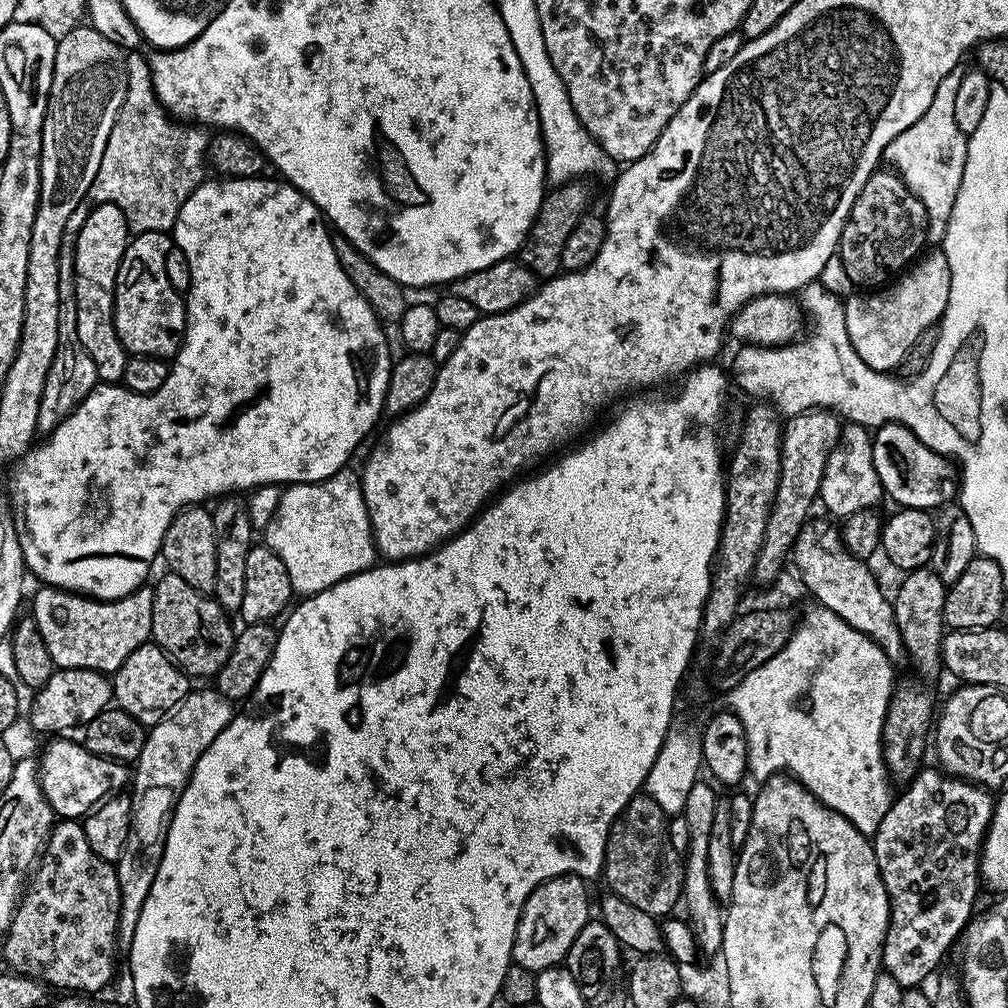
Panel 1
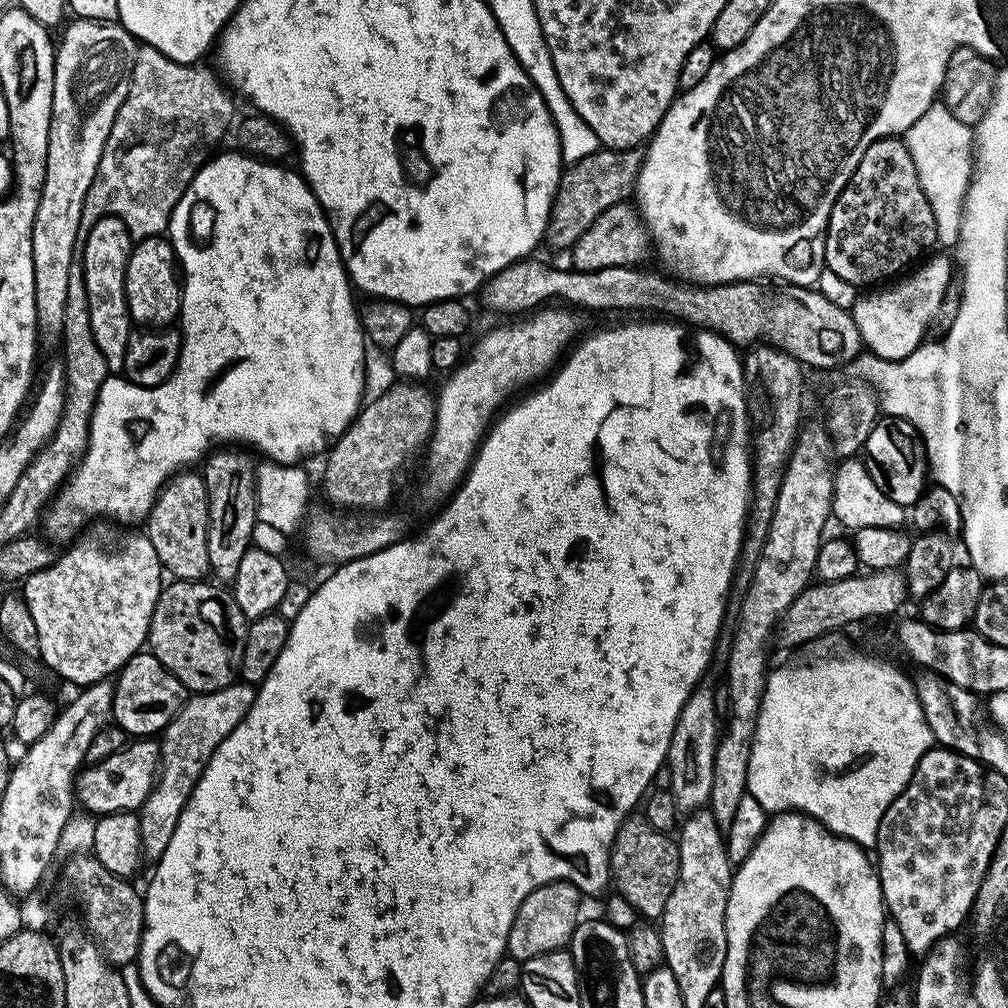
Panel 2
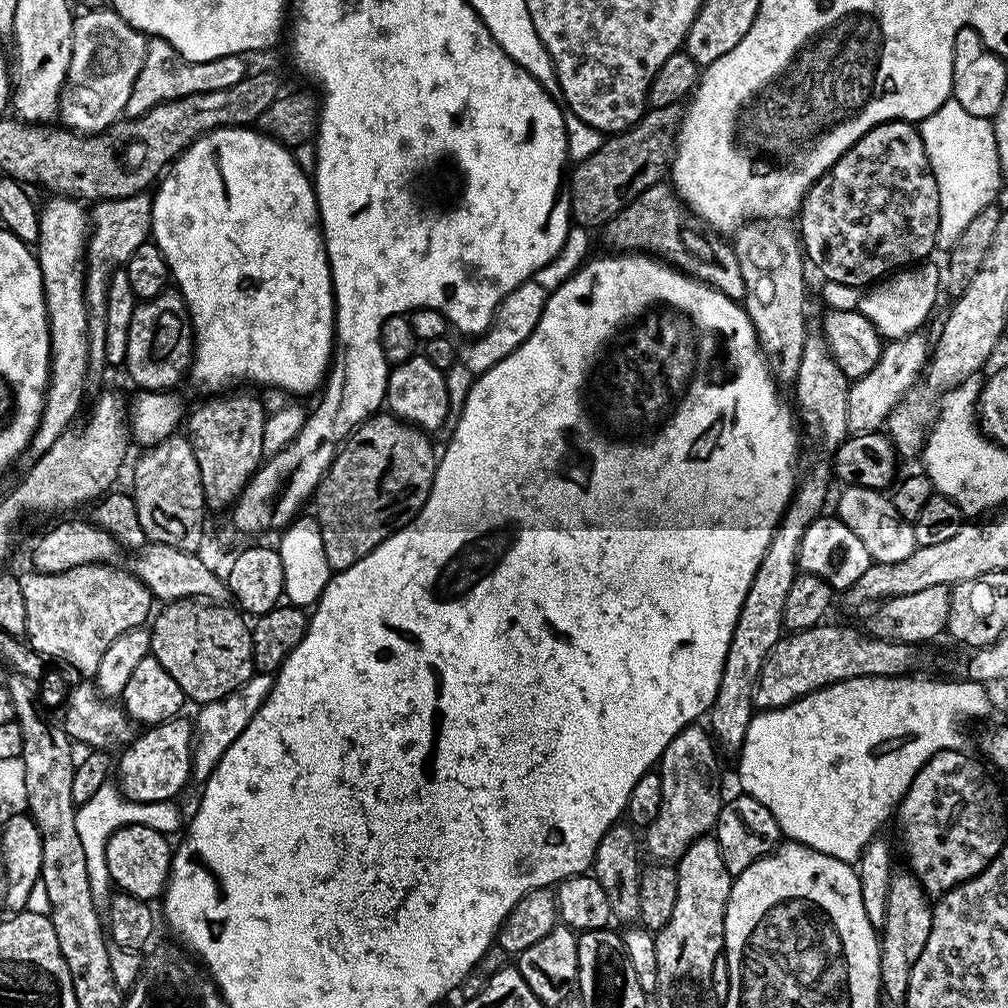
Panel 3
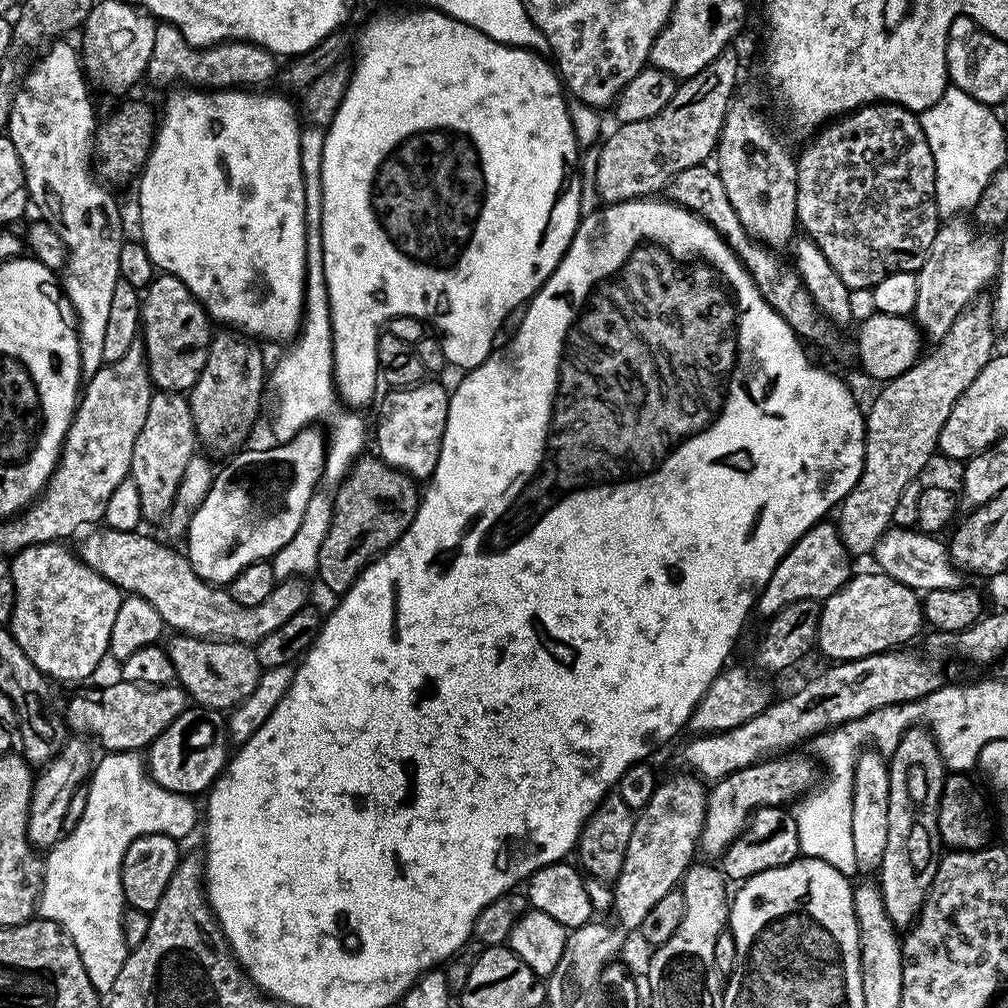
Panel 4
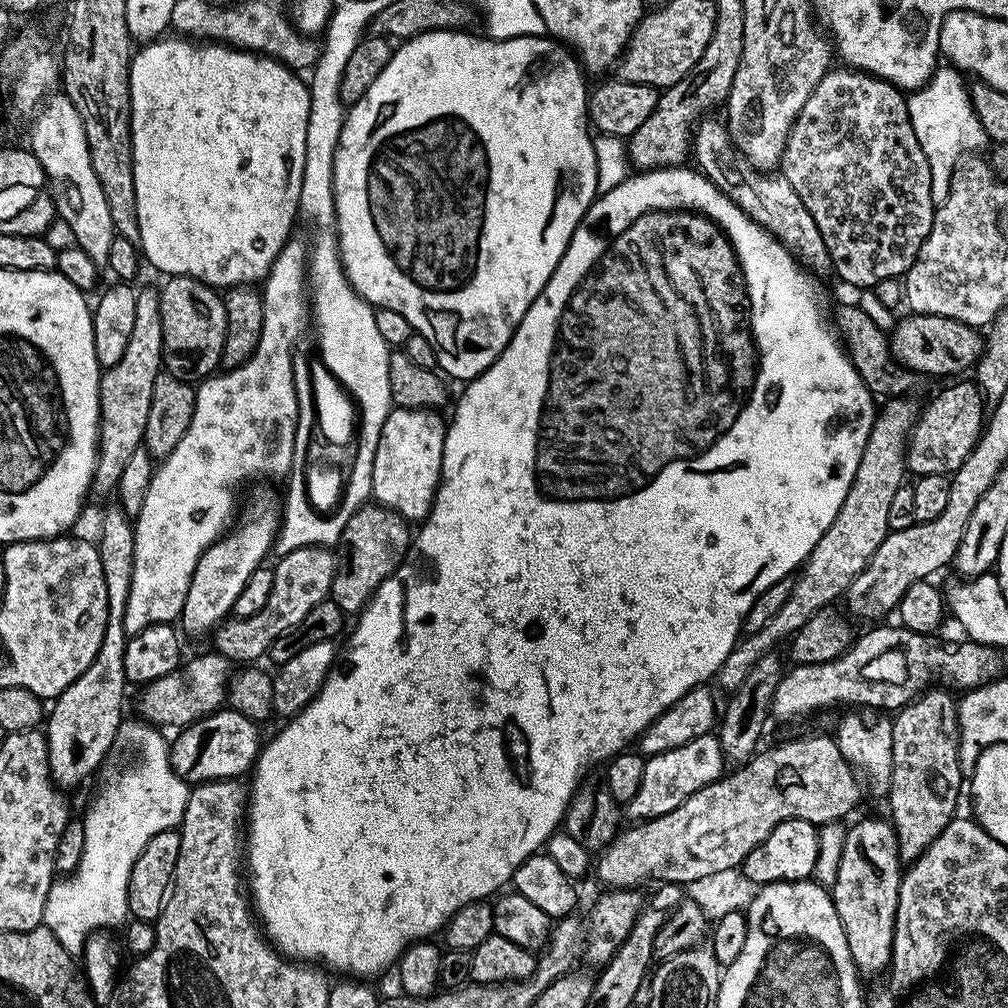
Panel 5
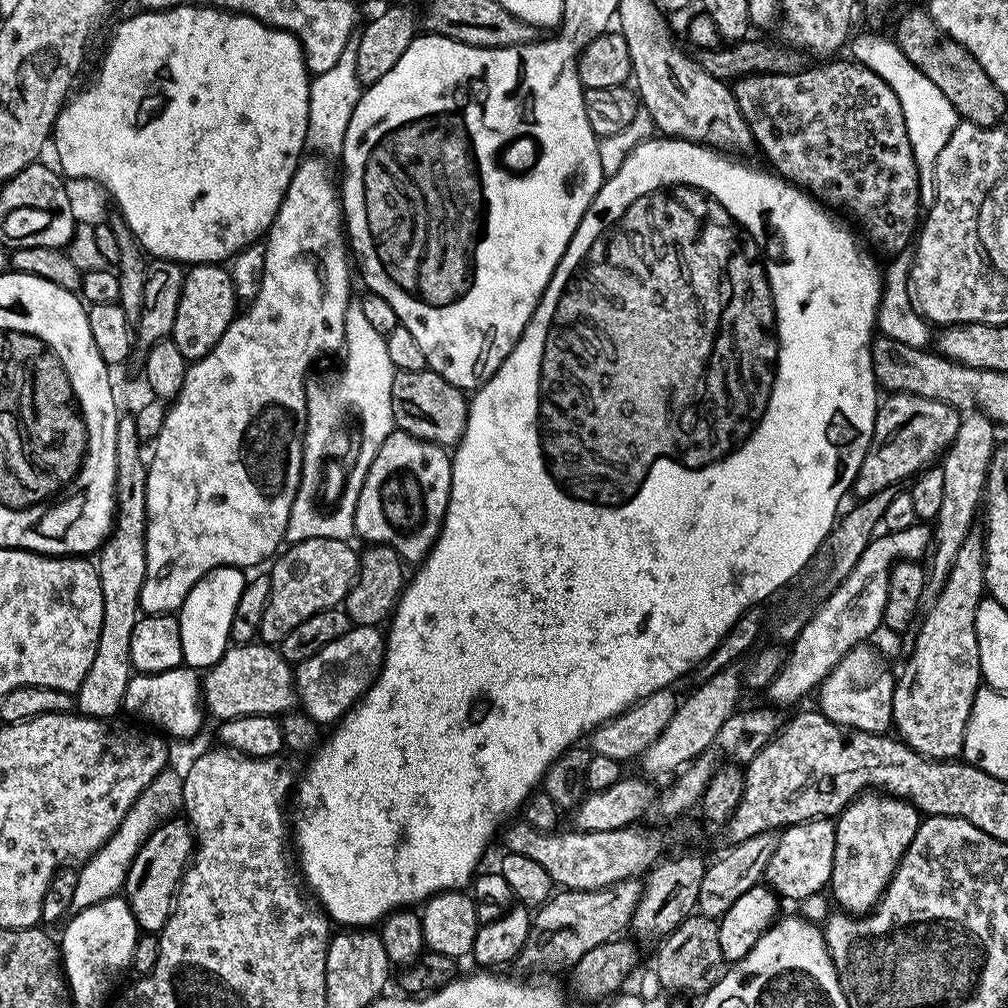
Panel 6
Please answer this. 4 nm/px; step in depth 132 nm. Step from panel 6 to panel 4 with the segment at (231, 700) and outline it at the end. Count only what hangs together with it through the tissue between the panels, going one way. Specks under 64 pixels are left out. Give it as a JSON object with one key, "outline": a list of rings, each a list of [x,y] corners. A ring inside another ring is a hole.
{"outline":[[[107,526],[97,527],[87,533],[89,536],[78,547],[78,555],[83,564],[118,586],[121,593],[140,596],[150,602],[165,625],[169,629],[176,628],[172,630],[177,633],[255,646],[309,603],[308,580],[293,578],[279,581],[258,606],[242,606],[234,602],[231,591],[203,580],[183,551],[175,552],[170,545],[142,533],[140,530],[127,532]],[[117,679],[100,688],[78,691],[68,702],[64,720],[73,733],[94,736],[103,751],[140,752],[147,749],[187,706],[187,692],[178,684],[150,687]]]}

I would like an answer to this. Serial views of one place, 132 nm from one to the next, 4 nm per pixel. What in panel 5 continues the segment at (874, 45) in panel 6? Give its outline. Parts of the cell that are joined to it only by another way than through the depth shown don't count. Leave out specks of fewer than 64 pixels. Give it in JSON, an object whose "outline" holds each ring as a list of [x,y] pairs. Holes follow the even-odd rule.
{"outline":[[[940,66],[932,73],[928,83],[915,89],[907,97],[908,113],[910,114],[910,122],[914,126],[914,134],[918,134],[918,142],[922,146],[922,154],[926,154],[926,158],[933,166],[940,166],[940,164],[955,166],[965,159],[966,154],[975,153],[980,150],[976,148],[989,143],[988,135],[982,130],[982,122],[978,122],[978,114],[972,105],[972,99],[968,93],[969,85],[967,83],[964,84],[962,79],[964,78],[957,69],[951,66]]]}

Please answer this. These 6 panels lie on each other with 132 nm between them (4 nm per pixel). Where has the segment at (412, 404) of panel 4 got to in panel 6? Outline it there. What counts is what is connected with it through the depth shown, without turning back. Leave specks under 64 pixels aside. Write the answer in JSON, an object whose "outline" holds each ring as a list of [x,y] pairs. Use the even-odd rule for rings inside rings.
{"outline":[[[393,430],[374,454],[369,472],[362,482],[361,493],[358,494],[358,506],[354,514],[355,535],[368,540],[364,542],[369,545],[384,544],[394,549],[401,561],[409,565],[410,563],[412,566],[419,565],[420,561],[428,555],[429,550],[436,545],[440,528],[444,525],[451,485],[452,456],[445,449],[439,444],[431,444],[405,432]]]}

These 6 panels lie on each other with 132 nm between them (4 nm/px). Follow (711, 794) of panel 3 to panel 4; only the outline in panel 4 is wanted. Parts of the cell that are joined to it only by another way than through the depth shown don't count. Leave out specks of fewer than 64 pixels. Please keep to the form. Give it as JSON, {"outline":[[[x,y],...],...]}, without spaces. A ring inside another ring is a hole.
{"outline":[[[695,774],[661,779],[649,804],[638,812],[630,846],[626,846],[626,862],[614,881],[612,908],[624,928],[639,929],[642,918],[650,914],[654,902],[659,902],[672,888],[683,881],[697,855],[704,819],[708,813],[709,789]]]}

